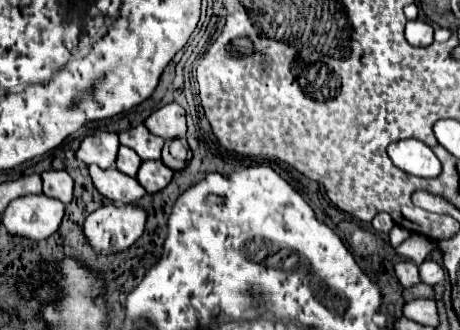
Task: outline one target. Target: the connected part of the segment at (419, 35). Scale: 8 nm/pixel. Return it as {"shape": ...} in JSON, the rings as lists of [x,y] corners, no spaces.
{"shape":[[[421,20],[407,22],[405,38],[411,46],[429,46],[429,44],[433,44],[433,26],[427,22],[421,22]]]}

